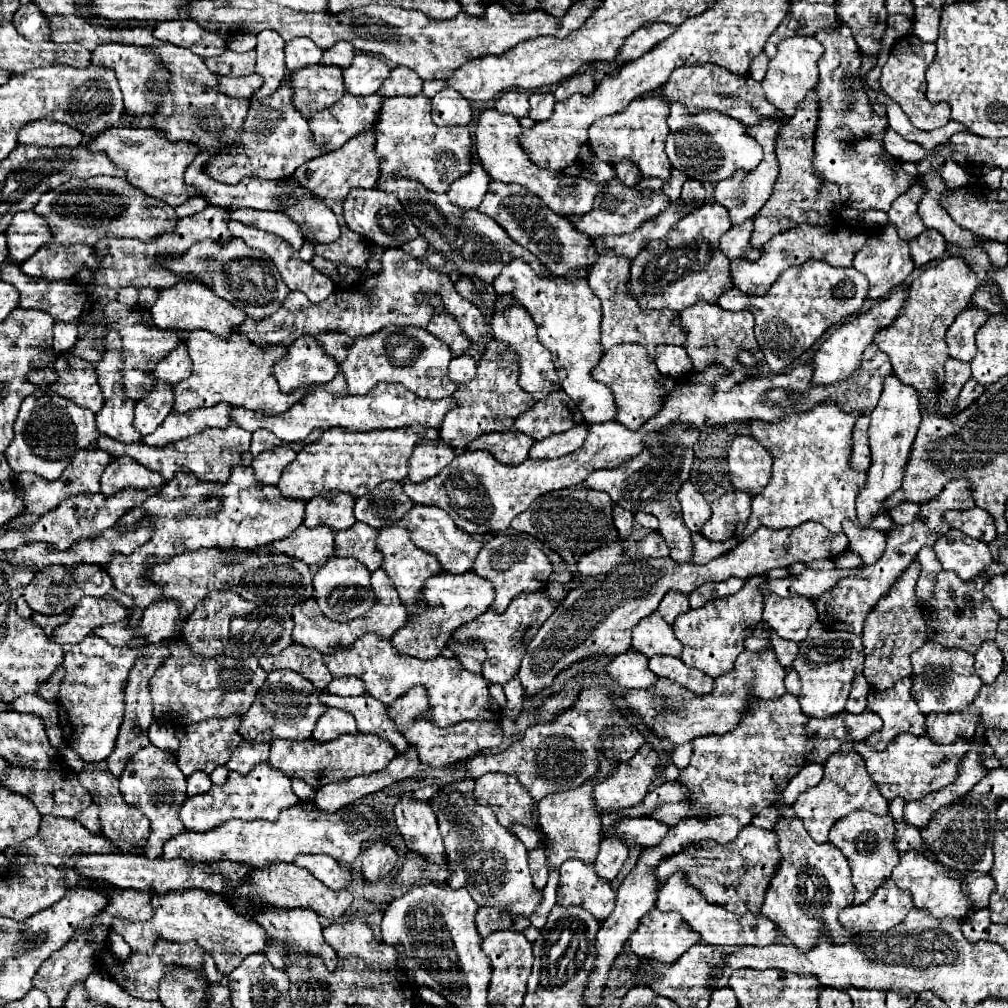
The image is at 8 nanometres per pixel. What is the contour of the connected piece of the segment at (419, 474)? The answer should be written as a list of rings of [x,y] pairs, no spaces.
[[[417,443],[409,459],[409,479],[411,483],[421,483],[435,477],[453,459],[451,447],[445,443]]]

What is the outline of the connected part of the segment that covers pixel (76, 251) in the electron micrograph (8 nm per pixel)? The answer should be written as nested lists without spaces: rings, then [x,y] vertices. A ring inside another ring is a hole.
[[[49,243],[27,261],[23,261],[21,269],[31,277],[71,279],[75,275],[75,269],[79,269],[81,265],[91,265],[91,269],[99,267],[99,261],[93,257],[93,247],[83,243],[71,247],[63,247],[61,243]]]

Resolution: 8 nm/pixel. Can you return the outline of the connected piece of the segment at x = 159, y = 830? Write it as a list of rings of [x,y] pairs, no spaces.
[[[155,745],[141,747],[131,761],[127,761],[127,767],[123,767],[123,775],[119,777],[119,789],[129,805],[135,805],[143,815],[151,821],[151,835],[147,839],[145,855],[151,855],[151,859],[157,859],[161,855],[163,843],[177,835],[179,831],[185,831],[183,823],[179,821],[177,809],[185,799],[185,775],[177,767],[175,753],[163,751]]]

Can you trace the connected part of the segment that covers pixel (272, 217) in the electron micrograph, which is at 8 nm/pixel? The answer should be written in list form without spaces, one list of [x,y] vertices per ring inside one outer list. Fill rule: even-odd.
[[[243,209],[243,211],[231,211],[231,219],[257,227],[257,229],[263,229],[263,231],[269,231],[269,233],[275,233],[275,235],[281,235],[295,249],[299,249],[303,245],[303,235],[301,235],[297,223],[293,223],[287,215],[283,215],[279,211]]]

